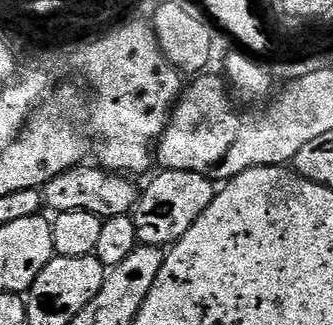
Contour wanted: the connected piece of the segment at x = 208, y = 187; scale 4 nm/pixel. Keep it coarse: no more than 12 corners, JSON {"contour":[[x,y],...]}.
{"contour":[[161,169],[131,216],[140,244],[172,247],[207,211],[203,173]]}

